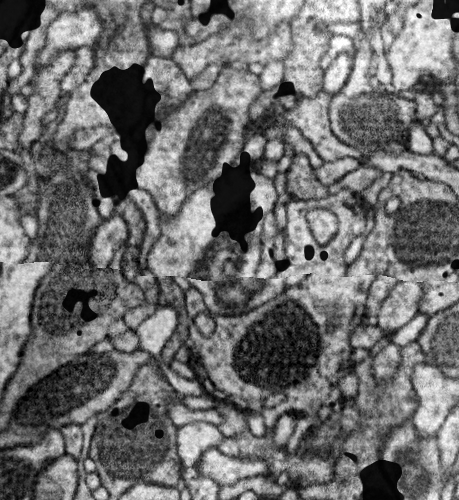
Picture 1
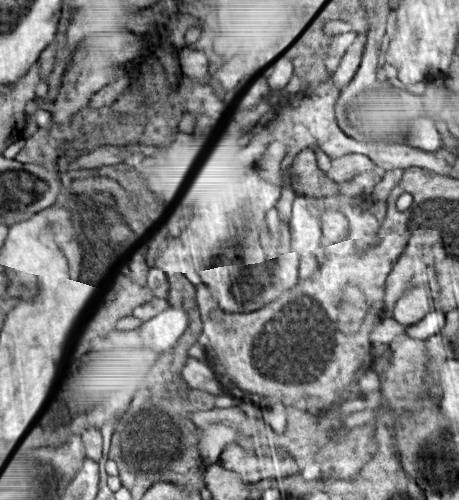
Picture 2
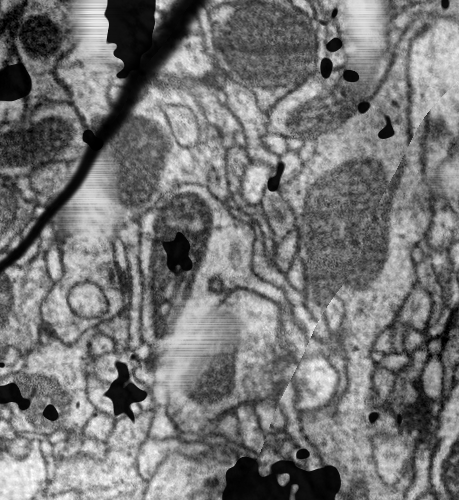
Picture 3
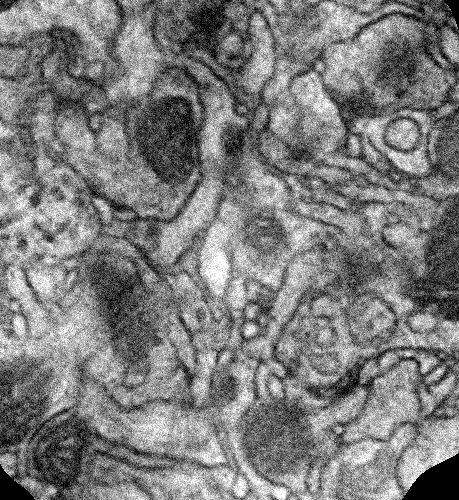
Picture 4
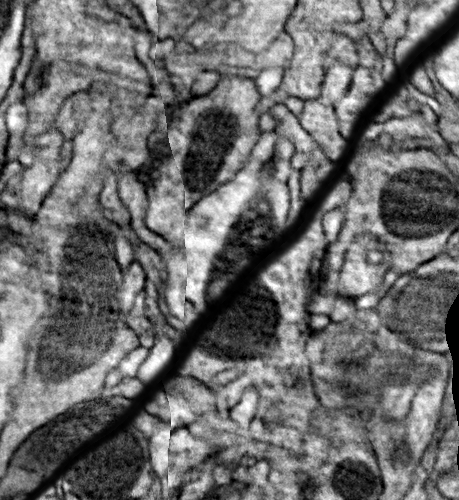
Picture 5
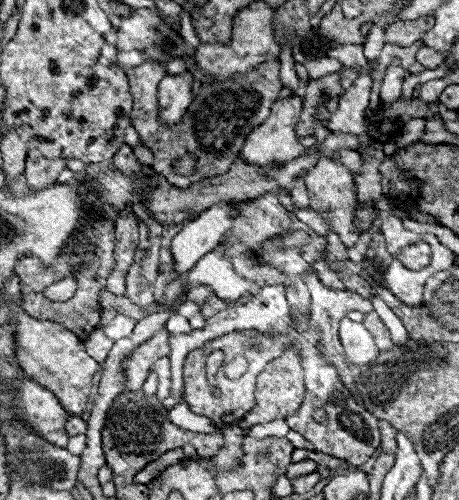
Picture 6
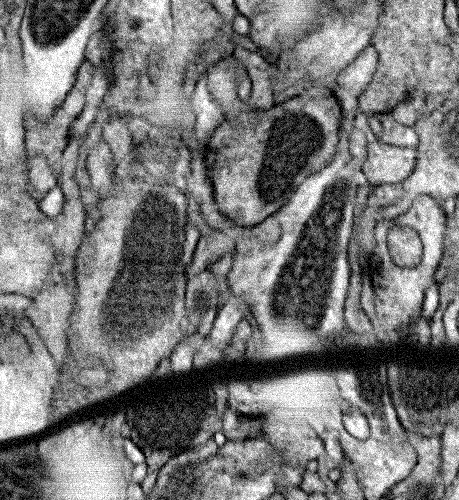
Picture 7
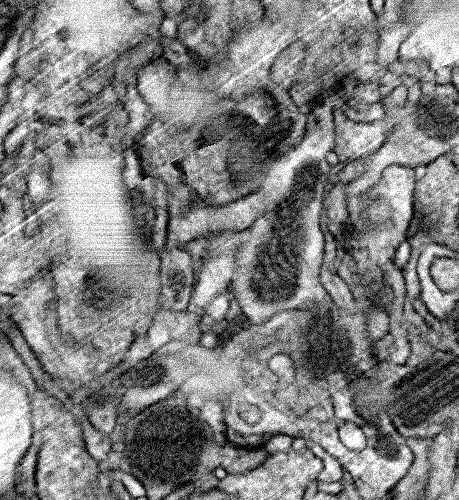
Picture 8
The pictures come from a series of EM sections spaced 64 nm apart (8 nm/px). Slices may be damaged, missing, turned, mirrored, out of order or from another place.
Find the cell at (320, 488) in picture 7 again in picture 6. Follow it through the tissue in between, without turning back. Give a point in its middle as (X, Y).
(304, 484)

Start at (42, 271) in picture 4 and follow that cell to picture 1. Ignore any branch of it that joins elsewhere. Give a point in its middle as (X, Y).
(46, 83)

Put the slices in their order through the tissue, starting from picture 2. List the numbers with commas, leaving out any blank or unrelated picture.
2, 1, 5, 3, 7, 8, 4, 6

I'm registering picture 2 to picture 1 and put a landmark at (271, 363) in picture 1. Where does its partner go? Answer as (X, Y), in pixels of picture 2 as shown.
(291, 360)

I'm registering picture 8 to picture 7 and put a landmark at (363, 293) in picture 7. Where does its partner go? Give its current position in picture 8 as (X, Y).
(336, 257)

